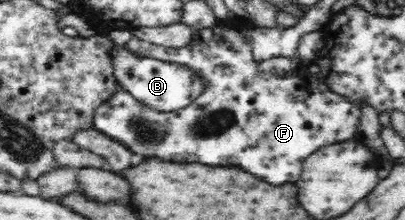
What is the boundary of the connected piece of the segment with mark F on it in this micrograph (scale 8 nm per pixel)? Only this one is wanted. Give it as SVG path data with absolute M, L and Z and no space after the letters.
M216 25L194 30L190 42L182 48L158 46L133 36L127 42L127 47L132 52L188 67L200 79L201 92L186 108L174 112L158 112L136 102L128 91L120 88L95 112L93 127L110 138L119 140L134 154L158 156L172 162L202 162L206 166L240 166L242 170L256 174L270 184L296 182L307 156L328 144L344 143L357 138L361 107L321 86L315 74L304 73L300 66L302 58L276 57L257 62L253 59L253 54L250 54L247 43L236 50L236 37L240 37L240 33L234 26L226 28Z

